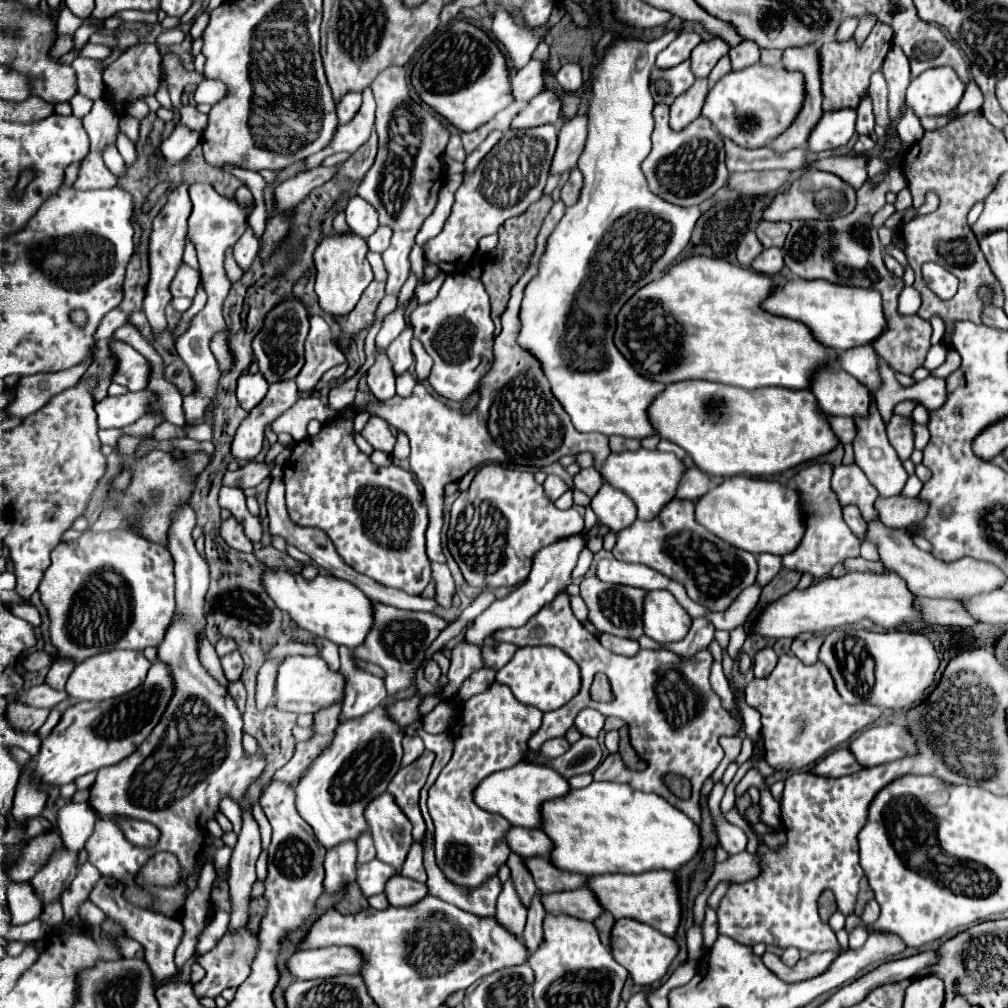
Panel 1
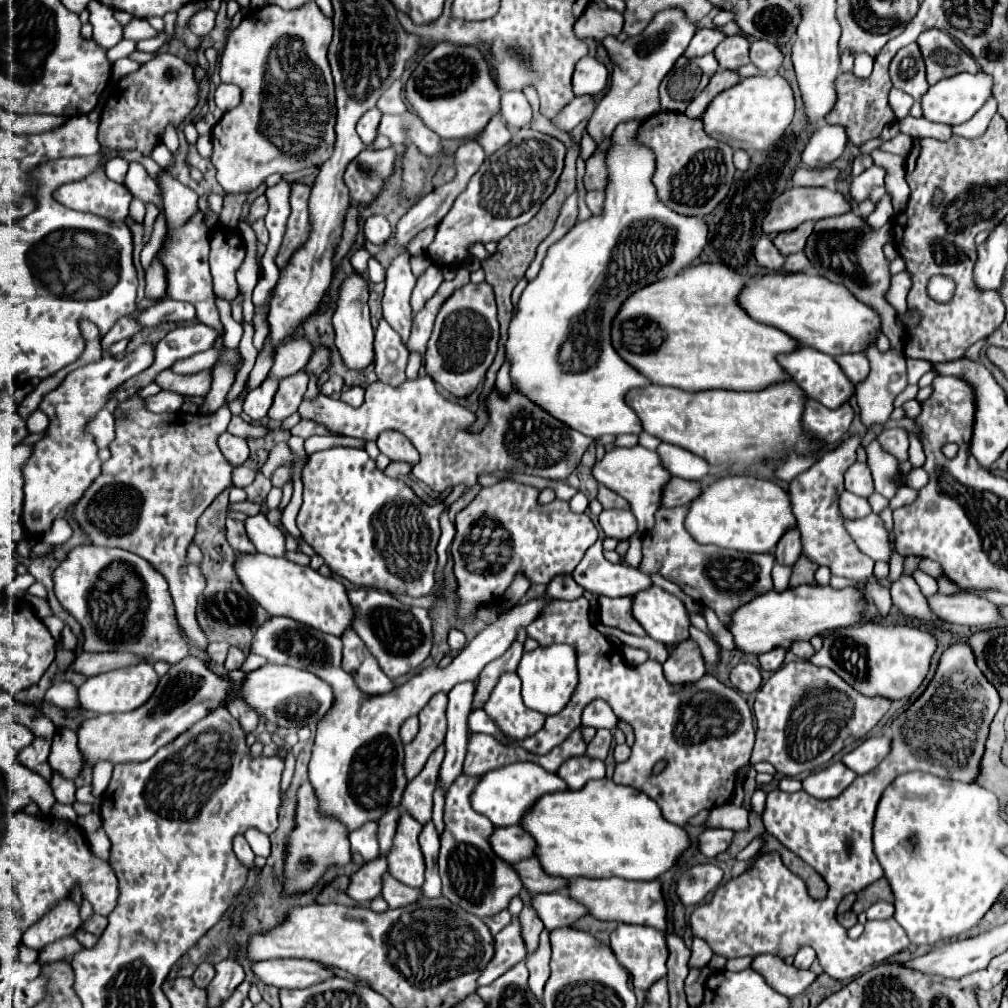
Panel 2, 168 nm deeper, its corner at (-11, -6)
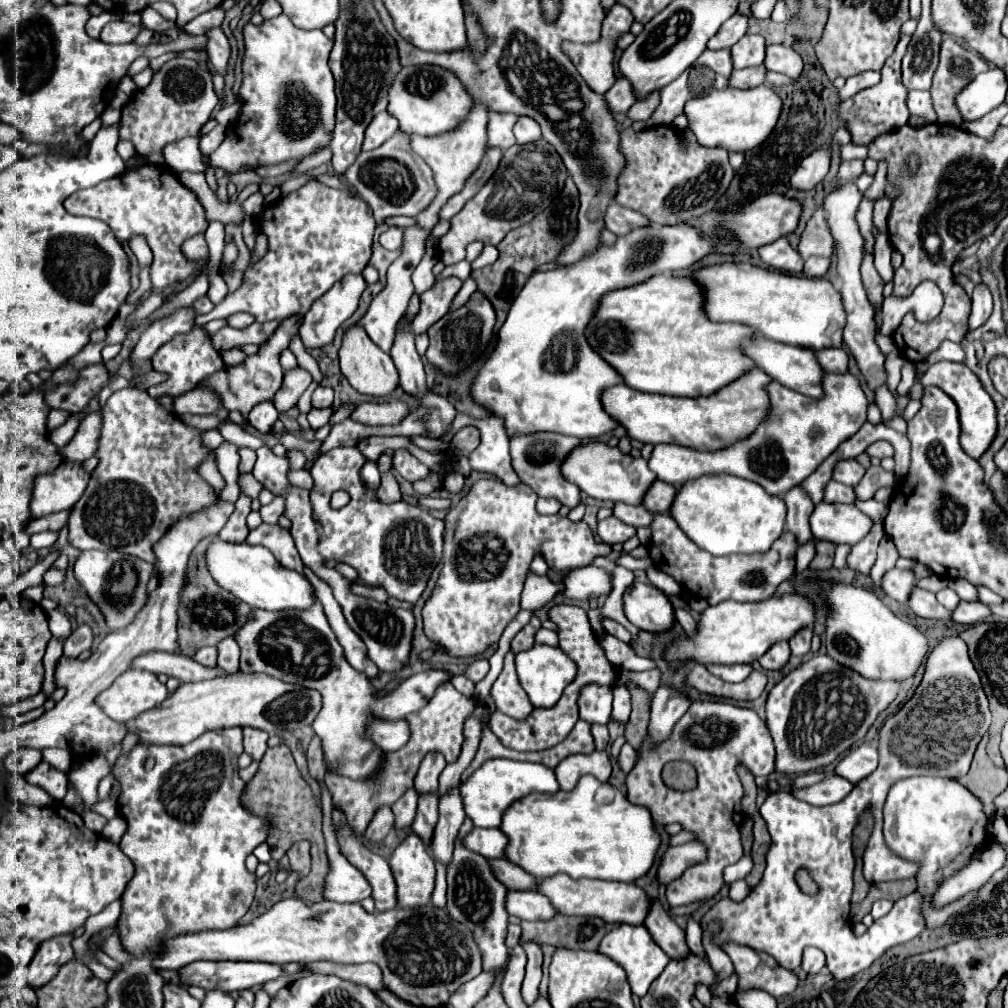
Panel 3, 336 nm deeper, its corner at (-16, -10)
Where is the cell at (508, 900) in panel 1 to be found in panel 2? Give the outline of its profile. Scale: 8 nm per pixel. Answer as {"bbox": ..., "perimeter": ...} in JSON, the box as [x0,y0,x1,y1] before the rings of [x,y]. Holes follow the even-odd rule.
{"bbox":[479,916,527,986],"perimeter":[[[519,916],[511,918],[511,924],[507,924],[497,936],[495,936],[495,956],[491,964],[487,964],[487,970],[483,976],[479,976],[479,986],[491,984],[499,976],[503,976],[507,970],[511,970],[517,962],[525,960],[527,946],[521,936]]]}

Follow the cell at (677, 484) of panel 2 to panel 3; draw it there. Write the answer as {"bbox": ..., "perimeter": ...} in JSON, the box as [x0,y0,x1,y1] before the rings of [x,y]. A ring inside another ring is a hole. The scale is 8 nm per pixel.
{"bbox":[642,480,678,514],"perimeter":[[[656,480],[648,492],[644,494],[644,500],[642,500],[642,506],[650,512],[660,512],[660,514],[668,514],[670,512],[670,504],[676,496],[676,490],[678,486],[672,486],[672,484],[664,484],[660,480]]]}

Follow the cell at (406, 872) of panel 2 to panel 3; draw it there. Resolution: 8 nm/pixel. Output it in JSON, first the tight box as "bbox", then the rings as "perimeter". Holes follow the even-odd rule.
{"bbox":[390,834,436,908],"perimeter":[[[410,834],[390,858],[400,908],[418,908],[430,902],[436,866],[420,836]]]}

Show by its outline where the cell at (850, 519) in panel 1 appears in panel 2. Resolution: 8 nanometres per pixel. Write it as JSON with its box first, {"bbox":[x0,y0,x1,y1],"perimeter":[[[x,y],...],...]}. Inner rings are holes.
{"bbox":[839,492,871,520],"perimeter":[[[843,492],[843,496],[839,498],[839,506],[841,506],[843,516],[849,520],[859,520],[859,518],[865,518],[867,514],[871,514],[869,502],[851,492]]]}

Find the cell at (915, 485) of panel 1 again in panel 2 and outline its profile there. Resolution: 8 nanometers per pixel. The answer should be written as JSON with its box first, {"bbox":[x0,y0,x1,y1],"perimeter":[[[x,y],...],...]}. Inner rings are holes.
{"bbox":[889,486,917,510],"perimeter":[[[901,486],[899,492],[895,494],[895,498],[893,498],[889,504],[891,504],[891,508],[895,510],[895,508],[901,508],[901,506],[913,504],[915,498],[917,498],[917,490],[913,490],[913,488],[909,488],[909,486]]]}

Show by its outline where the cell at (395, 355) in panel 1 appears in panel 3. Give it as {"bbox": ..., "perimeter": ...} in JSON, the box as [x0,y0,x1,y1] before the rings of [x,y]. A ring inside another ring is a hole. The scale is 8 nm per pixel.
{"bbox":[412,276,462,334],"perimeter":[[[456,276],[436,280],[434,286],[420,296],[420,312],[412,322],[412,332],[414,334],[428,332],[428,328],[448,312],[460,288],[462,288],[462,280]]]}

